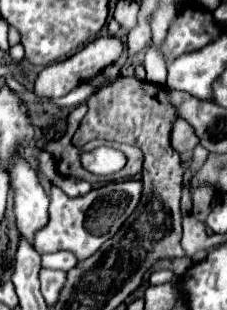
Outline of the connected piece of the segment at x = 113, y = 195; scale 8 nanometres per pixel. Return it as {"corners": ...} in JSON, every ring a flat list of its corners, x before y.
{"corners":[[126,179,120,183,108,183,88,191,82,197,66,197,62,189,52,185,50,191,50,209,48,209,48,223,34,233,34,249,44,253,54,251,72,251,78,261,90,257,98,251,98,247,114,237,114,233,122,227,128,215,140,201,142,181]]}

